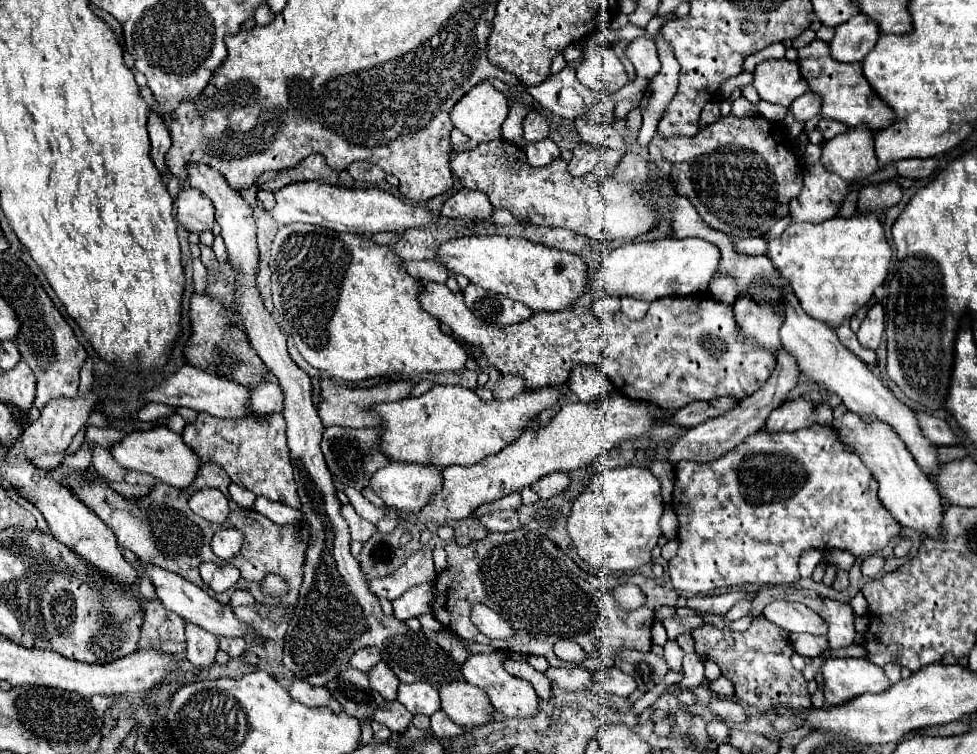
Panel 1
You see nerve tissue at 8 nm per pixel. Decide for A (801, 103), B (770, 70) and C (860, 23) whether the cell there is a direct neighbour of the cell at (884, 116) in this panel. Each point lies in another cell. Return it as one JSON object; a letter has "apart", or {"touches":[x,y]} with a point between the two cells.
{"A":{"touches":[820,97]},"B":{"touches":[803,75]},"C":{"touches":[837,59]}}

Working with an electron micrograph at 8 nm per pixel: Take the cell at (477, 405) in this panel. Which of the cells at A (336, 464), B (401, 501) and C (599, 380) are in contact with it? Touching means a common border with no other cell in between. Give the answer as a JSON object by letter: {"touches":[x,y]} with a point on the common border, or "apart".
{"A":{"touches":[379,445]},"B":{"touches":[418,462]},"C":{"touches":[570,390]}}

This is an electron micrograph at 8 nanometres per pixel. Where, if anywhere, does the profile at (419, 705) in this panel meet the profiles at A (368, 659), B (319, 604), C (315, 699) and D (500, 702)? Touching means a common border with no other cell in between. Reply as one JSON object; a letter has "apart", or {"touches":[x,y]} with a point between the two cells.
{"A":"apart","B":{"touches":[420,681]},"C":"apart","D":"apart"}

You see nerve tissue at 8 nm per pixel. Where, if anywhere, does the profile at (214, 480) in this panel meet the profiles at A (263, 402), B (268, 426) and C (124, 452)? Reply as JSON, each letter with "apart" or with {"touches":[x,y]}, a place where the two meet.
{"A":"apart","B":{"touches":[220,467]},"C":{"touches":[195,477]}}

